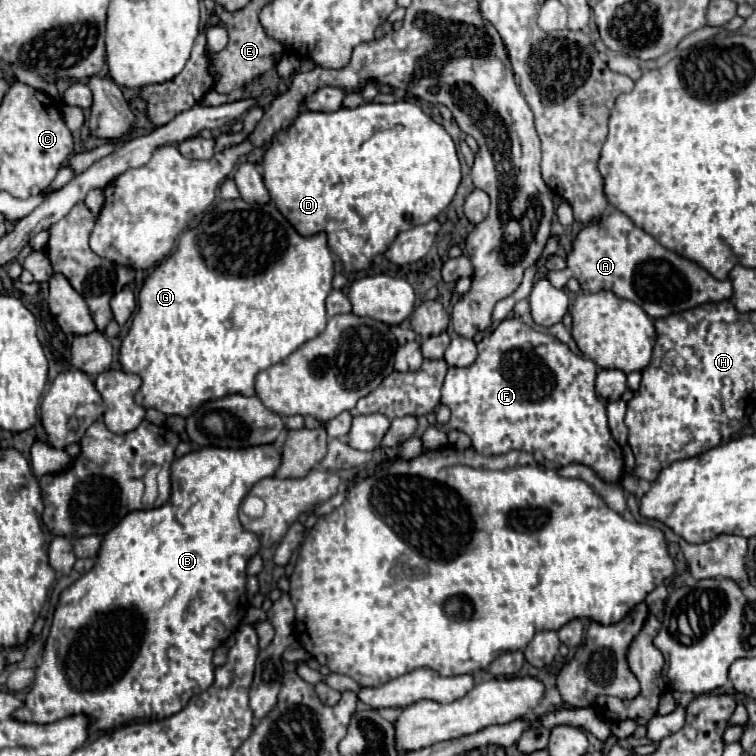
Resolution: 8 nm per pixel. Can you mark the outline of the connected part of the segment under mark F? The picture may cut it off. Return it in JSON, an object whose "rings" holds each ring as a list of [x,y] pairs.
{"rings":[[[519,318],[503,320],[479,344],[479,356],[473,366],[449,368],[441,390],[441,402],[451,408],[451,418],[441,426],[443,432],[465,432],[473,448],[485,456],[525,450],[545,468],[561,468],[571,462],[587,464],[605,482],[617,482],[623,476],[623,454],[613,440],[607,424],[603,400],[595,392],[595,362],[581,358],[551,334],[539,334]]]}

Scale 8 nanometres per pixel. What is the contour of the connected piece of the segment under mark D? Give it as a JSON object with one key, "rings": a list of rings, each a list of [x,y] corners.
{"rings":[[[405,100],[393,104],[367,102],[337,112],[303,110],[287,132],[279,132],[271,140],[261,166],[265,186],[279,212],[301,236],[325,232],[329,248],[343,260],[347,272],[367,268],[373,256],[383,254],[399,232],[437,218],[461,182],[461,164],[451,136],[417,104]]]}

